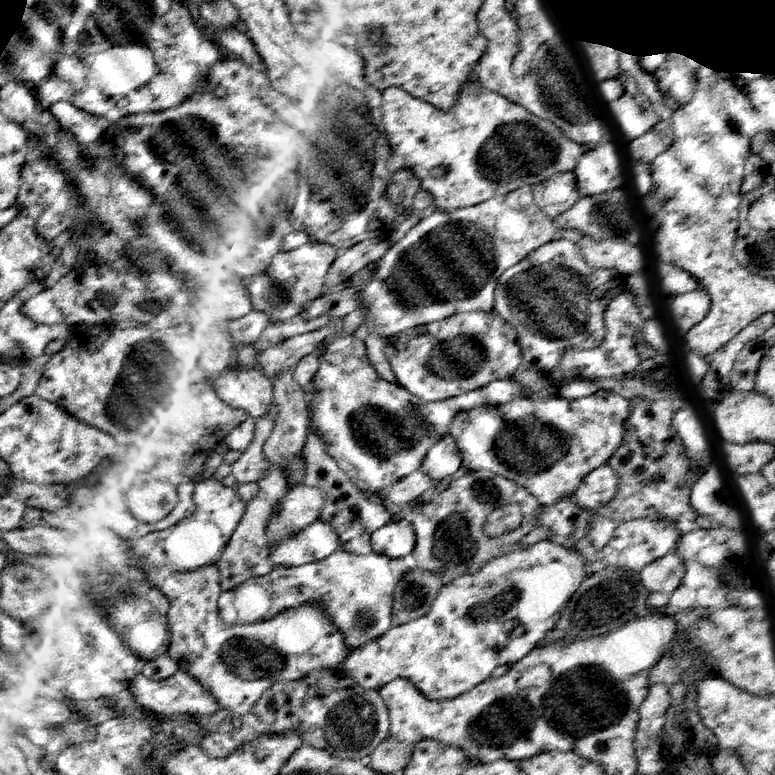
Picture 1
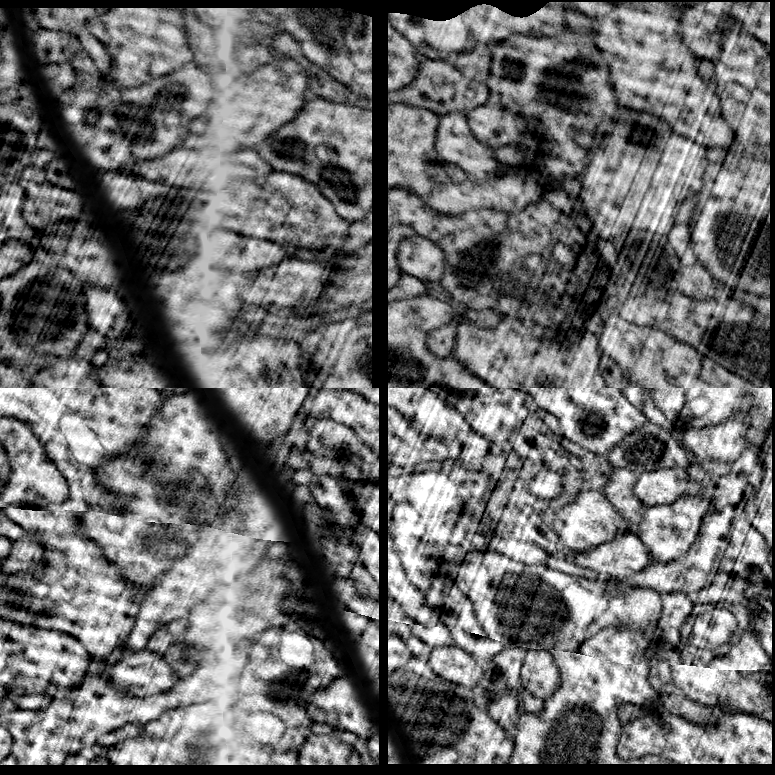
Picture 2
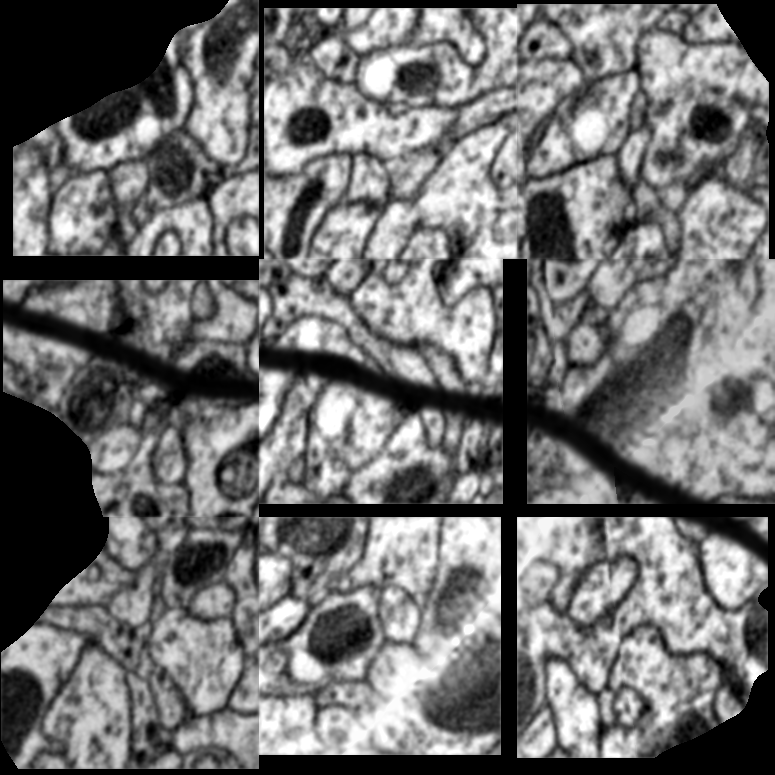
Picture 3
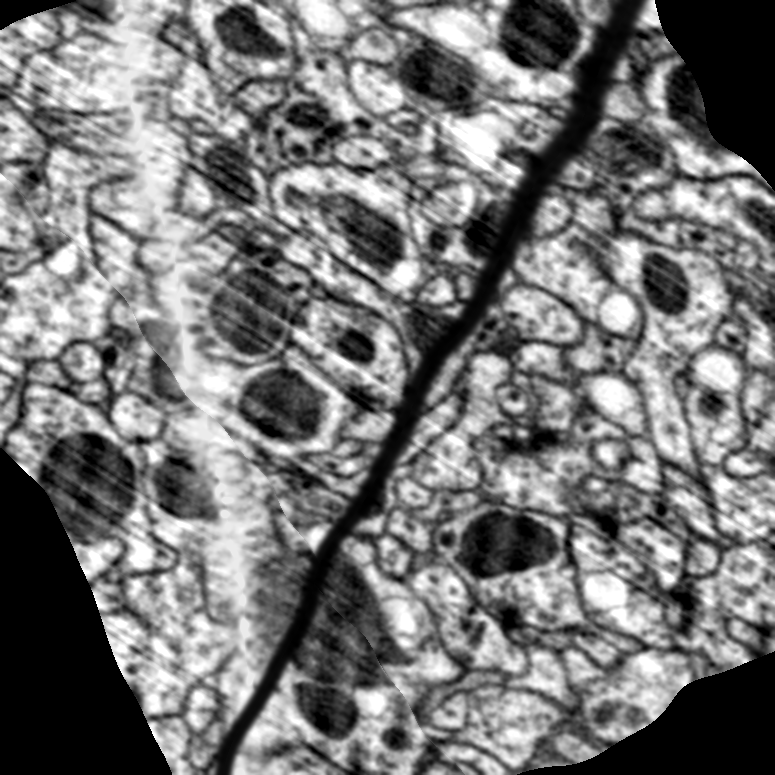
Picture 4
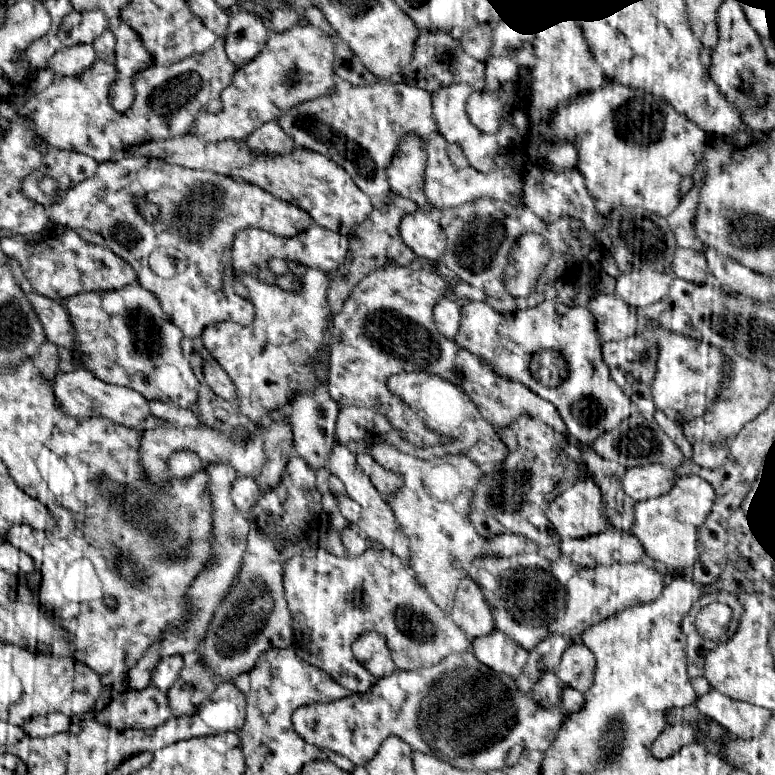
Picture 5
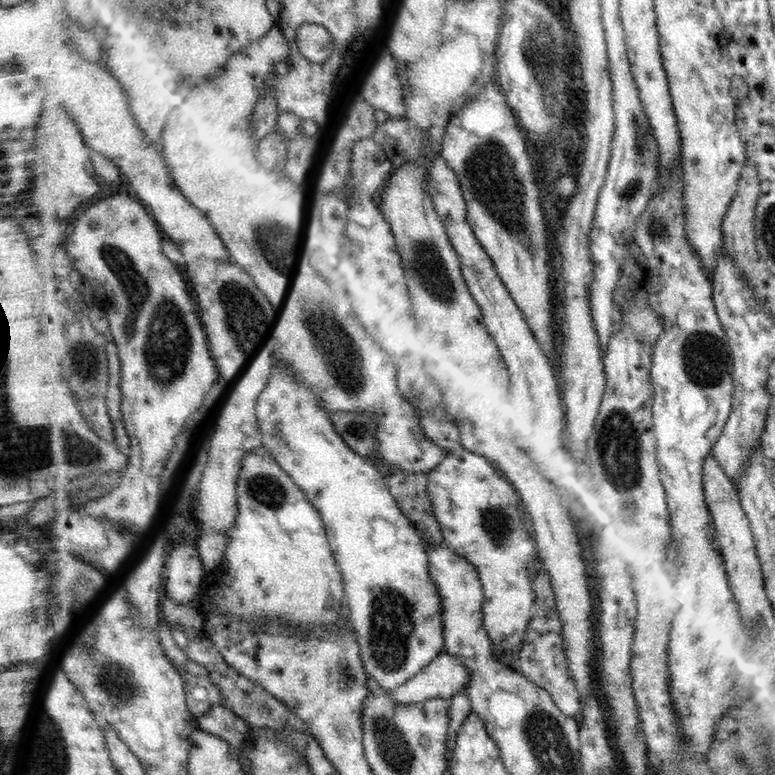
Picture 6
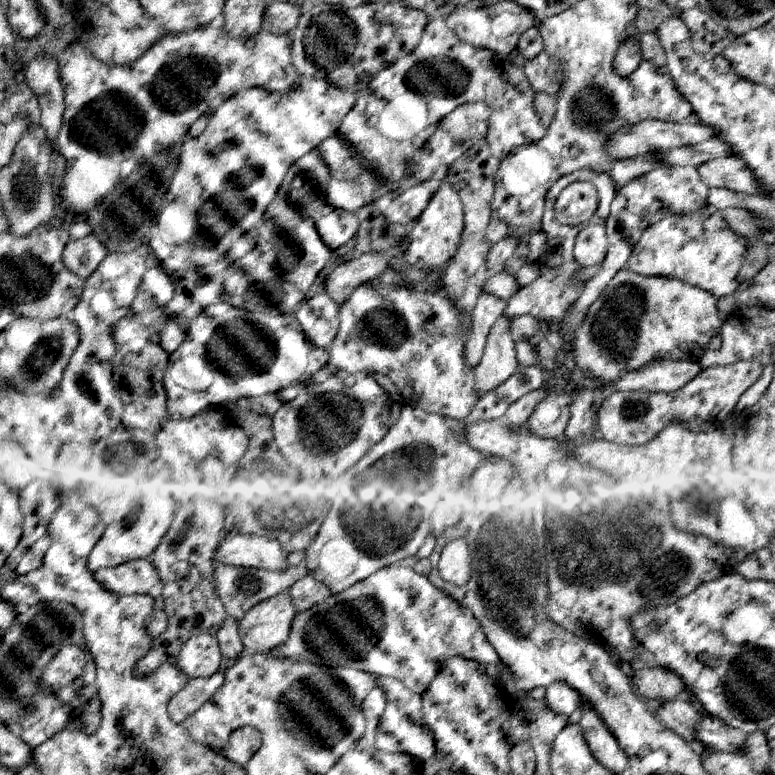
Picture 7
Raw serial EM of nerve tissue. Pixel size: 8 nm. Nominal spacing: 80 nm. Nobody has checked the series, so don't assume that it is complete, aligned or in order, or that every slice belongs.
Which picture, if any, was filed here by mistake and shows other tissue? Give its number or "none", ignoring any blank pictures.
6

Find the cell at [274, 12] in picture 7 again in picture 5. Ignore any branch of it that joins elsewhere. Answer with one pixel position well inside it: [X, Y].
[475, 42]

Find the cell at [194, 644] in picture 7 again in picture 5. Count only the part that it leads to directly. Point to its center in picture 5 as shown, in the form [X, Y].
[576, 667]

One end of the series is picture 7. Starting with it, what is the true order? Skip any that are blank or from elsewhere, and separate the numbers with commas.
7, 1, 4, 3, 5, 2

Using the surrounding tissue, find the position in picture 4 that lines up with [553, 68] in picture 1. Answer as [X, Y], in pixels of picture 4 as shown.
[97, 514]

